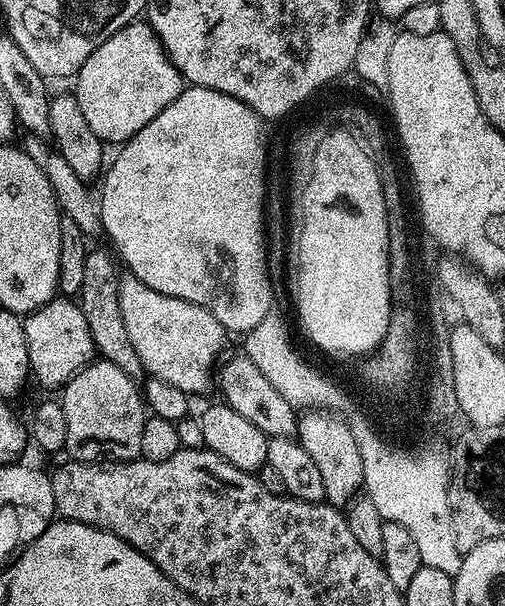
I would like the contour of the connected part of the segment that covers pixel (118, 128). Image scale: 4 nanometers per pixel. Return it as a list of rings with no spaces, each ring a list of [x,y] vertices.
[[[143,19],[121,27],[121,31],[98,45],[75,74],[73,84],[73,94],[85,122],[104,143],[122,143],[137,135],[145,123],[157,119],[185,88],[182,75],[173,67],[159,37]]]

